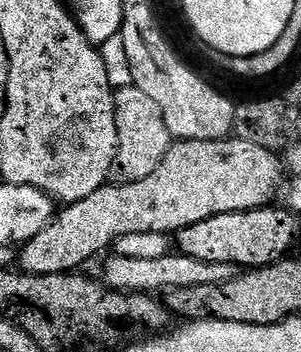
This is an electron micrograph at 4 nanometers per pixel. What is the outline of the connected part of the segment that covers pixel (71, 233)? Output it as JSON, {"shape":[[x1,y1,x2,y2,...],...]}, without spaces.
{"shape":[[228,137,213,141,189,141,180,139,172,142,165,153,161,165,144,177,142,181,132,183,108,182,107,186,97,189,97,193,89,193,76,203,66,204,37,237,22,244,20,255,17,255,18,266,29,275,66,275,80,270,82,263,90,261,94,255,103,250,114,248,121,237,129,237,129,233,161,233,170,236,185,229,185,225,197,225,197,221,205,221,209,217,217,217,221,213,241,213,252,211,258,207,270,207,280,198,285,187,284,160,278,154,261,145,253,145,253,141]]}

